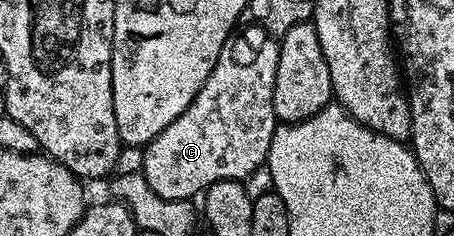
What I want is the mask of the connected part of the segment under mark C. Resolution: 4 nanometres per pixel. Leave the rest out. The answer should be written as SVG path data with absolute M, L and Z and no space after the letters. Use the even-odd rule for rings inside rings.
M261 37L261 40L253 47L253 59L218 59L215 69L203 81L199 93L155 137L150 143L145 144L139 171L144 175L151 189L159 197L167 199L192 200L200 196L215 181L224 179L246 180L256 167L266 166L271 149L271 137L277 132L279 120L275 113L273 94L275 93L275 73L279 65L279 43L273 37Z

